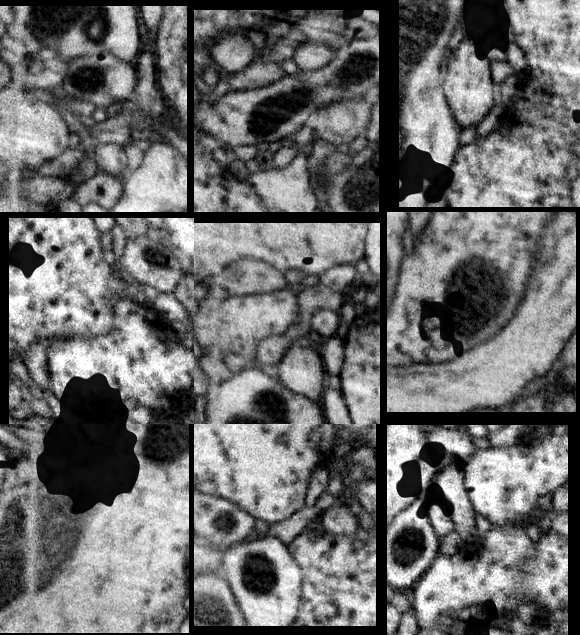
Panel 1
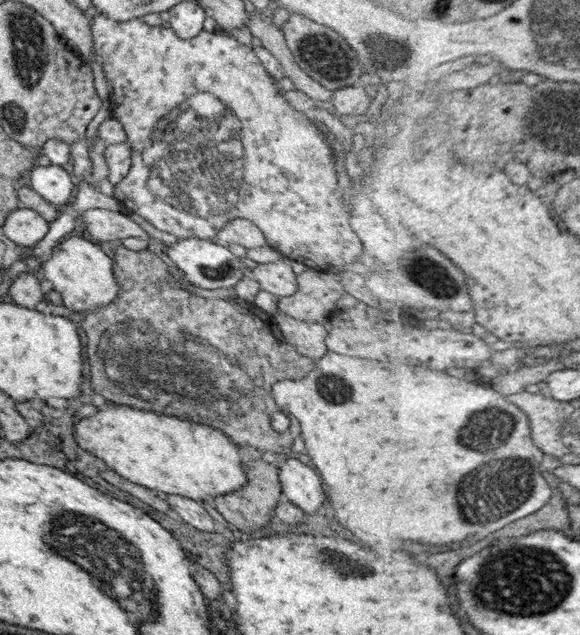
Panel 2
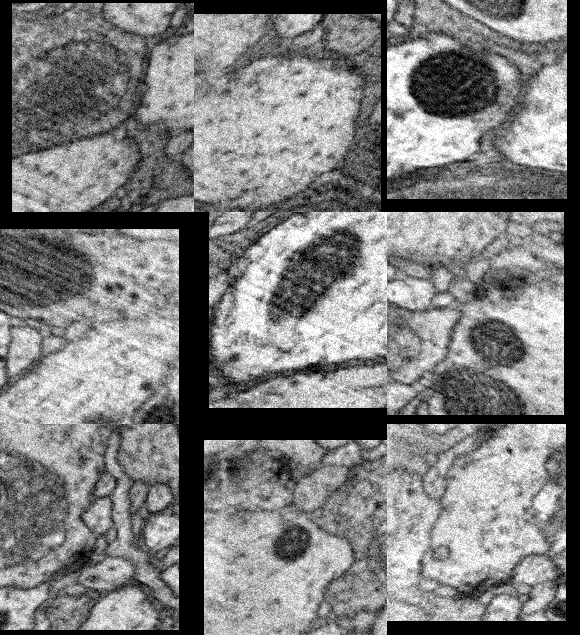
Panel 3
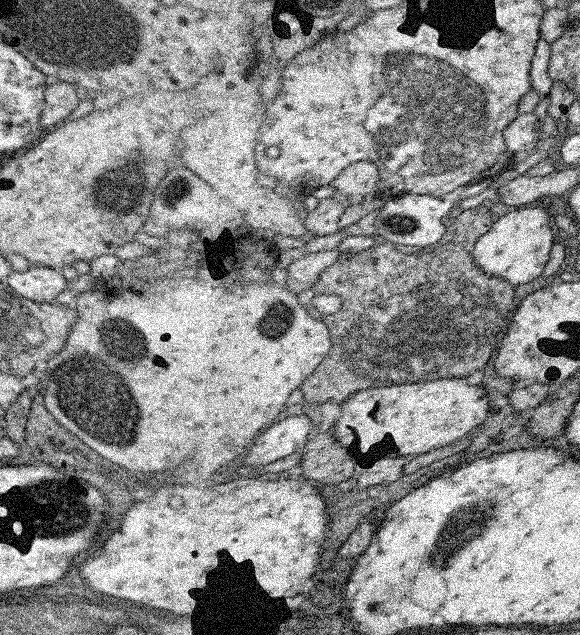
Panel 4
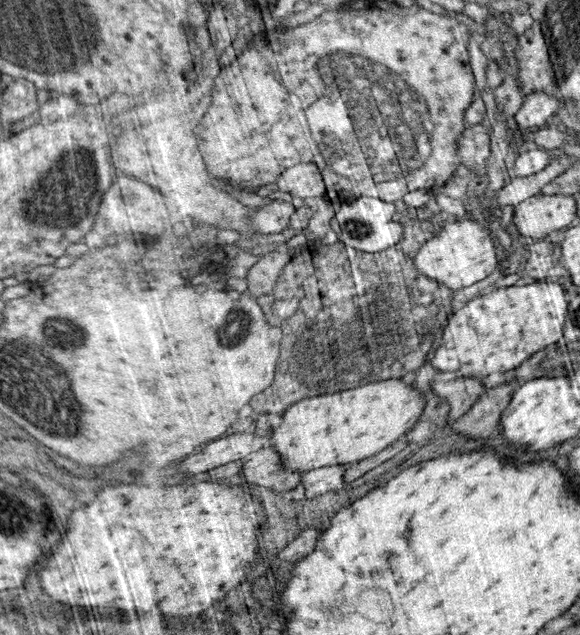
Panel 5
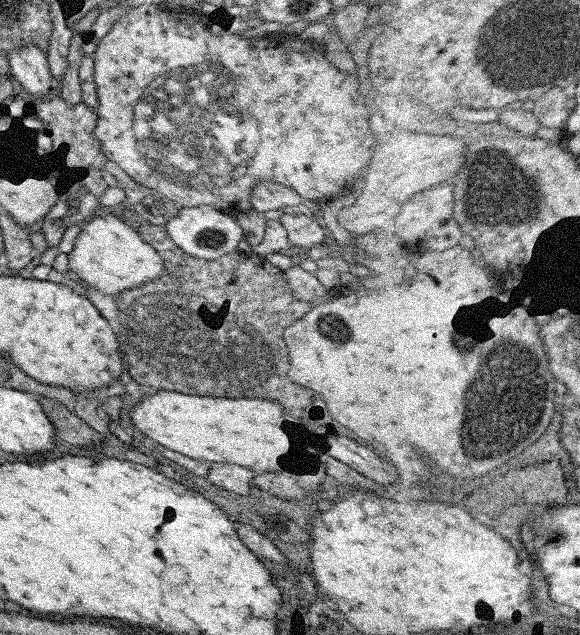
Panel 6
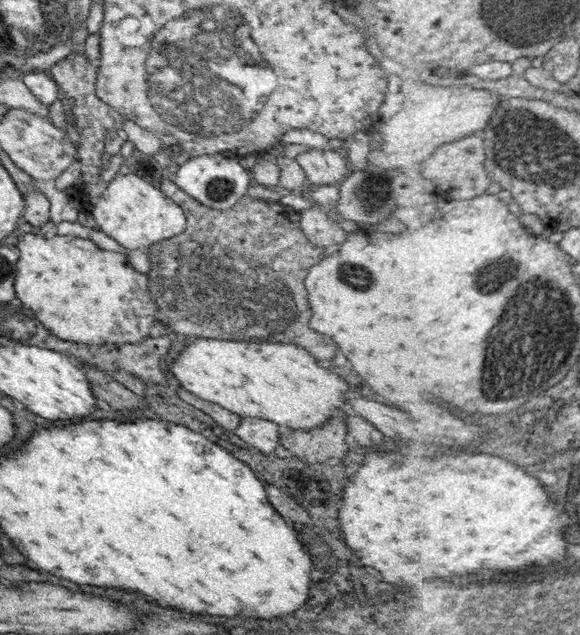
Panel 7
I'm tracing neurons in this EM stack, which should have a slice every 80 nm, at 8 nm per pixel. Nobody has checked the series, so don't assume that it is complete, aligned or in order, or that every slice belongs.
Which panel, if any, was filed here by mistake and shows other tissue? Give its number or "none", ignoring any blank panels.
1

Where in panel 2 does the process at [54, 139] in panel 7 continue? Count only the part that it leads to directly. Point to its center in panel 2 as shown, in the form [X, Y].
[25, 228]

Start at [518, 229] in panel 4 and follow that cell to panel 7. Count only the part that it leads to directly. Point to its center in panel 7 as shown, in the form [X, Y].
[131, 211]

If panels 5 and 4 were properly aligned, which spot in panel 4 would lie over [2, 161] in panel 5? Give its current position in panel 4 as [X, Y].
[52, 153]

